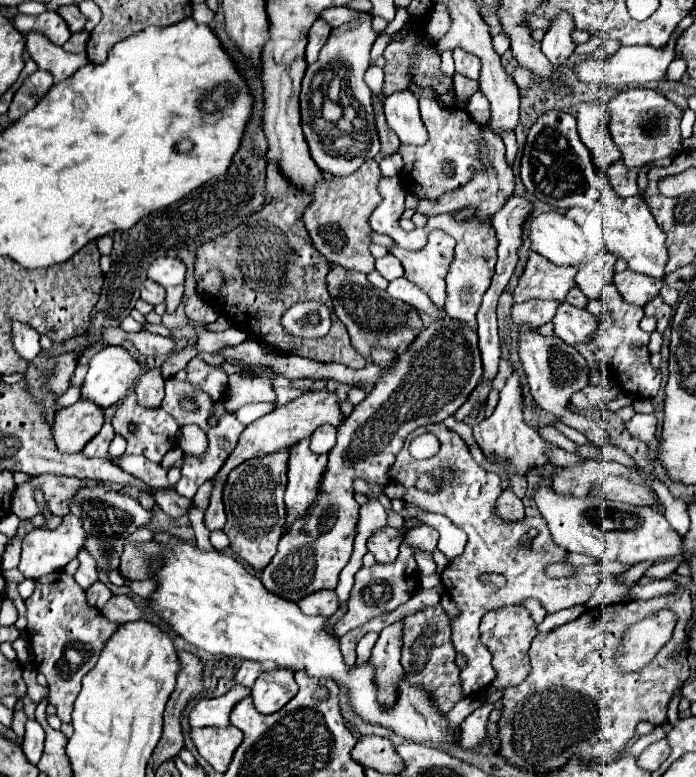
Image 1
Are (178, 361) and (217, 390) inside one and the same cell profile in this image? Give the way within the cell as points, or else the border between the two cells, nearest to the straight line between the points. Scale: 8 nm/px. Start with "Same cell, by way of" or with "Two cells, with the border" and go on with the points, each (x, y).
Two cells, with the border (174, 377), (179, 370), (183, 370), (193, 358), (200, 354)

